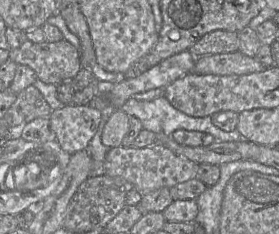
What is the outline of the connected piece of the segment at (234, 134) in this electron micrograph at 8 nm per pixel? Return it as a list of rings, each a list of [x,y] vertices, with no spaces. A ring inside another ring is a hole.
[[[164,95],[151,101],[137,100],[132,97],[121,109],[129,116],[139,119],[144,129],[156,134],[171,136],[174,131],[183,129],[208,133],[216,141],[221,142],[242,140],[237,129],[223,131],[213,124],[210,116],[192,117],[186,115],[174,108]]]

